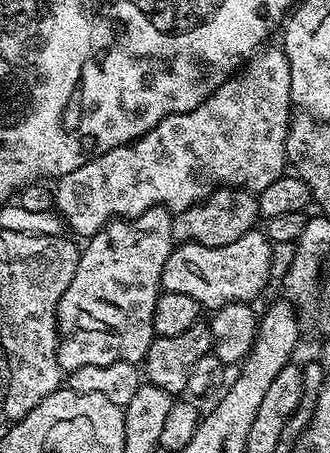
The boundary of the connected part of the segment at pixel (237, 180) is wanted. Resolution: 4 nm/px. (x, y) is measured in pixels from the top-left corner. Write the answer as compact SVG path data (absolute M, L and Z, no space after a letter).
M271 47L256 52L236 75L216 92L209 94L201 106L166 116L138 140L95 156L85 162L85 166L77 166L73 174L58 177L56 184L59 185L53 188L54 207L64 225L72 228L76 237L89 238L111 220L140 216L150 208L166 208L172 213L184 212L217 188L245 188L248 192L258 194L269 186L269 182L277 182L277 178L284 175L288 167L287 125L291 123L293 101L289 58L283 53L282 47Z

